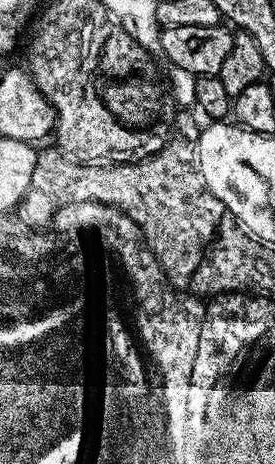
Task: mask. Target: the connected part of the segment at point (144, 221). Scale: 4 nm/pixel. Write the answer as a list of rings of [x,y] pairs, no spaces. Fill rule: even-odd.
[[[186,125],[182,134],[171,136],[155,157],[133,163],[110,163],[105,167],[72,161],[54,147],[42,149],[37,154],[35,171],[20,204],[21,211],[26,212],[25,224],[30,227],[49,226],[58,210],[72,203],[99,201],[114,205],[137,223],[147,246],[171,278],[193,277],[217,234],[218,225],[224,220],[220,199],[212,195],[196,168],[199,132],[199,126]]]

